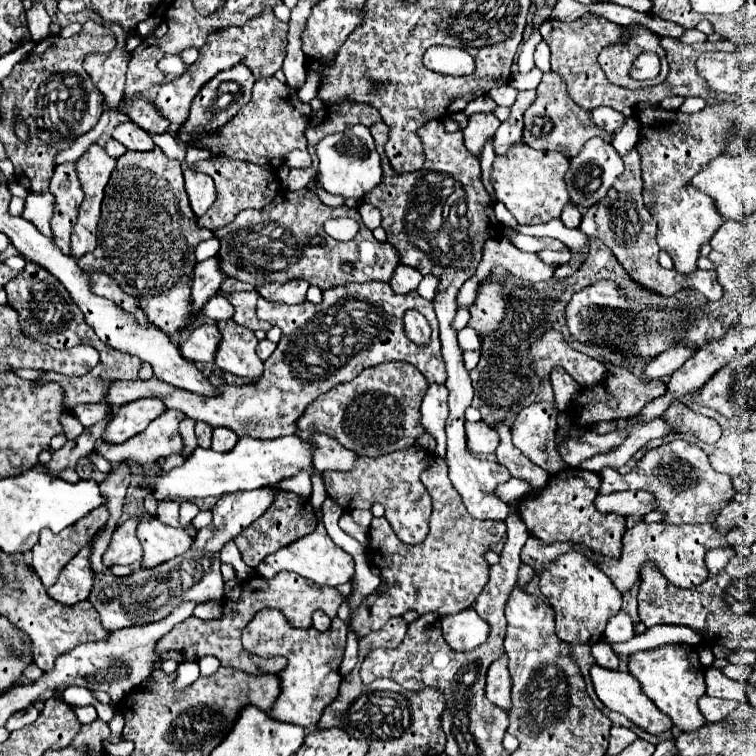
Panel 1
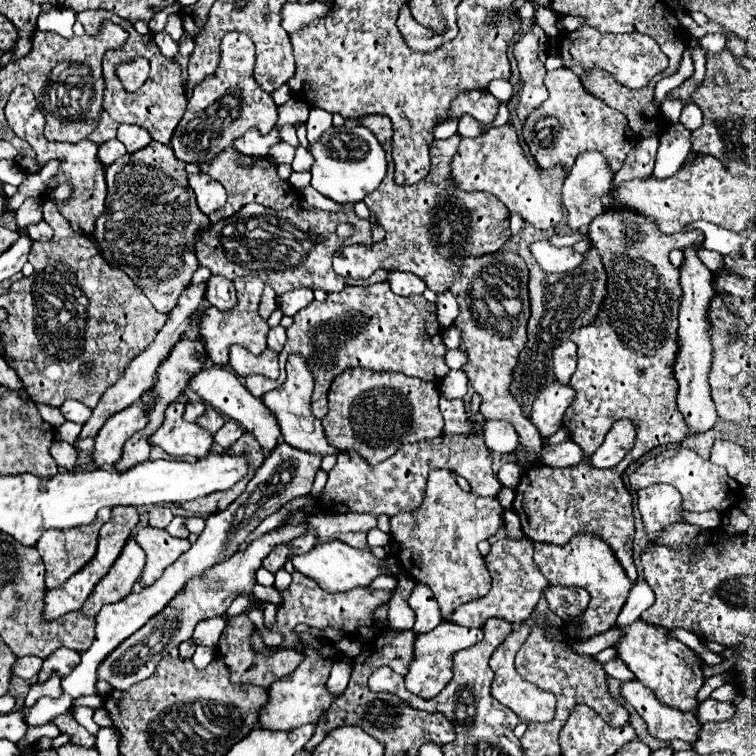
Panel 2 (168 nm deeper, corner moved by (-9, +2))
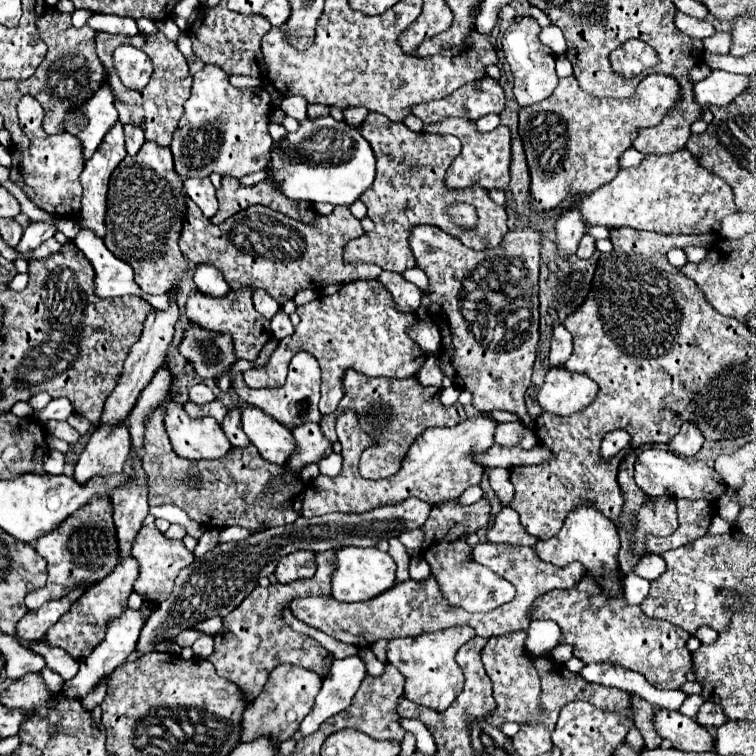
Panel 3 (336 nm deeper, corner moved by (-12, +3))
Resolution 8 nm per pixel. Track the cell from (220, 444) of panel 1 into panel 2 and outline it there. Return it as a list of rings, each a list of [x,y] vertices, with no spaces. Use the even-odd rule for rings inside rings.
[[[227,421],[217,433],[215,433],[215,443],[219,449],[229,449],[239,437],[241,437],[241,425],[237,421]]]

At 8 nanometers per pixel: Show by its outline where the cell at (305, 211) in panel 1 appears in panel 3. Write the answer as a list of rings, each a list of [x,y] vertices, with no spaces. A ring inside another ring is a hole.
[[[188,200],[180,250],[194,264],[212,264],[220,268],[232,290],[240,290],[242,286],[264,288],[276,302],[284,304],[302,288],[326,288],[330,284],[350,284],[358,279],[377,279],[382,272],[379,266],[342,262],[342,246],[362,234],[362,224],[352,216],[348,206],[336,206],[328,216],[316,214],[312,224],[300,224],[300,220],[292,220],[272,208],[248,206],[222,224],[212,224],[204,218],[200,208]]]

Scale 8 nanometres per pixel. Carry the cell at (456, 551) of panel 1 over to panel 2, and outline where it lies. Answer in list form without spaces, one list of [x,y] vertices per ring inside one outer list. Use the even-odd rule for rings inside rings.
[[[435,469],[429,473],[427,479],[427,489],[425,489],[425,499],[417,511],[409,513],[397,513],[391,517],[391,537],[399,543],[399,553],[397,559],[401,567],[413,577],[413,581],[427,585],[441,609],[443,619],[453,613],[463,603],[481,599],[489,593],[491,589],[491,575],[485,567],[485,561],[477,549],[477,543],[483,539],[489,539],[499,527],[503,527],[501,521],[501,505],[495,497],[479,497],[473,493],[465,493],[453,479],[453,475],[445,469]]]

